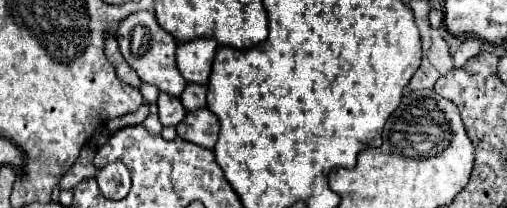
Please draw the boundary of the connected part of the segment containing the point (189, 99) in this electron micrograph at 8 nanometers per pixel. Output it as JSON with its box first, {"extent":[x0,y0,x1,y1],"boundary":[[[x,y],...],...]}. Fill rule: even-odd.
{"extent":[180,83,206,113],"boundary":[[[196,83],[186,85],[184,93],[180,95],[180,101],[184,103],[186,111],[190,113],[204,109],[206,107],[206,85],[196,85]]]}

